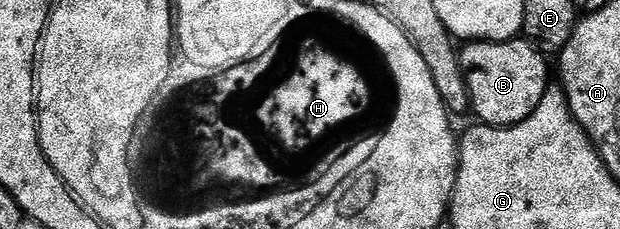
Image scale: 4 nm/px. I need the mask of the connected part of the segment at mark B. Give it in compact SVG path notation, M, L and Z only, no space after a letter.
M523 37L513 38L511 42L470 42L459 51L460 63L464 79L468 85L468 100L471 113L477 114L479 121L485 126L513 126L542 104L542 96L546 96L550 79L548 79L548 62L545 51Z

